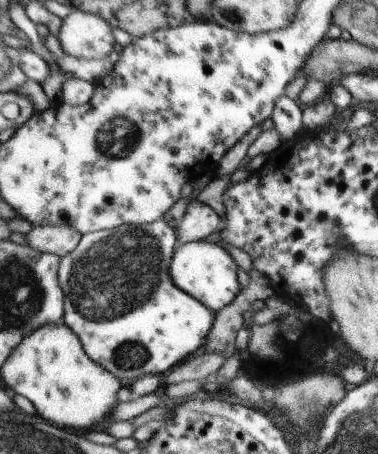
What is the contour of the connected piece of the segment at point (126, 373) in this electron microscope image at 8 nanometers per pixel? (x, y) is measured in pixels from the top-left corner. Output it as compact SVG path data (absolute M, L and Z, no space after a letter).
M162 219L155 223L149 223L147 226L124 224L124 226L116 229L87 233L83 236L82 242L78 244L78 248L74 252L62 257L60 284L63 285L64 295L67 297L68 302L68 304L65 304L64 323L72 332L80 336L80 341L84 340L84 348L88 348L88 356L92 356L92 360L96 360L96 364L104 364L104 368L108 368L108 372L118 376L120 381L128 387L147 375L166 374L174 366L184 363L189 357L201 353L215 324L215 312L211 311L208 306L200 303L200 300L196 300L194 296L183 292L182 289L176 286L175 281L172 280L170 268L172 258L174 258L179 245L176 232L175 228L172 228L166 220Z

